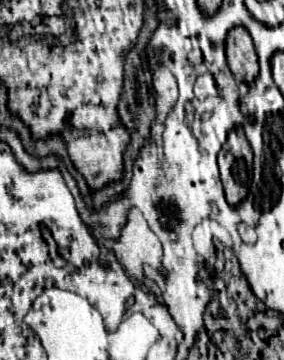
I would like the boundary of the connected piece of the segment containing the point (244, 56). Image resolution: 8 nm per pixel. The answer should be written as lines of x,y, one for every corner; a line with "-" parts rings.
236,28
226,38
228,66
238,82
252,84
258,78
258,56
252,38
244,28

